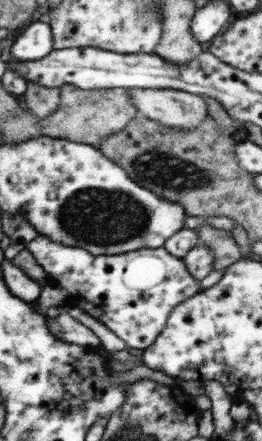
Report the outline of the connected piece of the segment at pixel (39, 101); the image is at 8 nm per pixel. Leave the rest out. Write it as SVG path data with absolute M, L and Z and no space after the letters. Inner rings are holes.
M28 81L26 91L23 94L28 111L39 119L52 115L62 105L61 91L58 87L44 87L41 84Z

